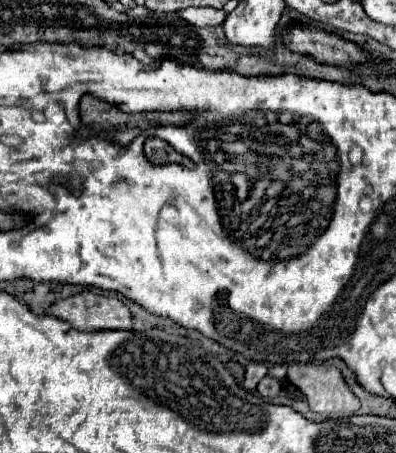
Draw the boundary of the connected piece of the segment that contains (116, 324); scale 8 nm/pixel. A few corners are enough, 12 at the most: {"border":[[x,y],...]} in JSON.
{"border":[[80,292],[48,312],[82,332],[130,330],[118,298]]}

